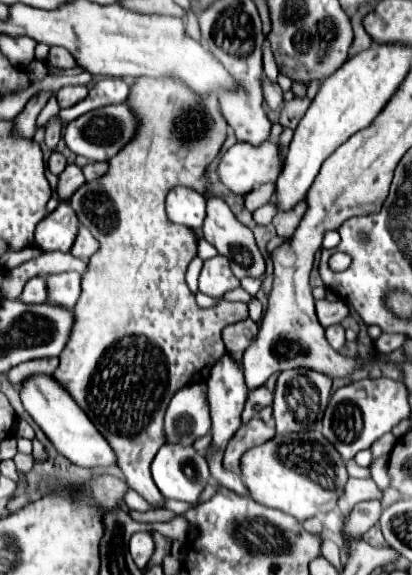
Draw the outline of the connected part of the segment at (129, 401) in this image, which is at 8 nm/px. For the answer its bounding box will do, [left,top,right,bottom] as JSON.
[55,78,249,506]

